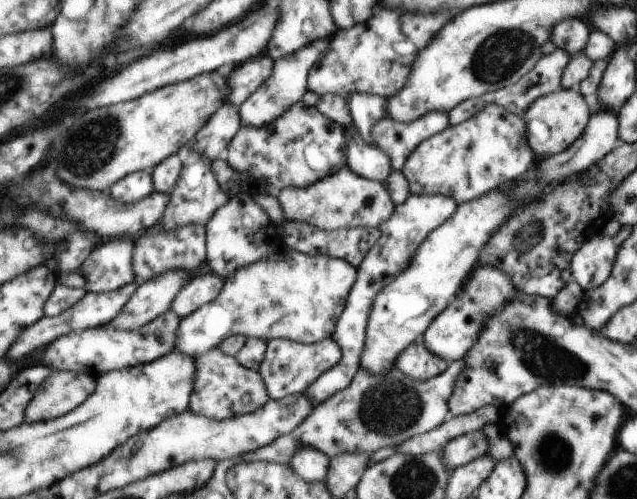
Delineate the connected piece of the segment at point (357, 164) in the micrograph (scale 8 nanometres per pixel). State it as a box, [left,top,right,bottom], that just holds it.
[343,125,393,184]

